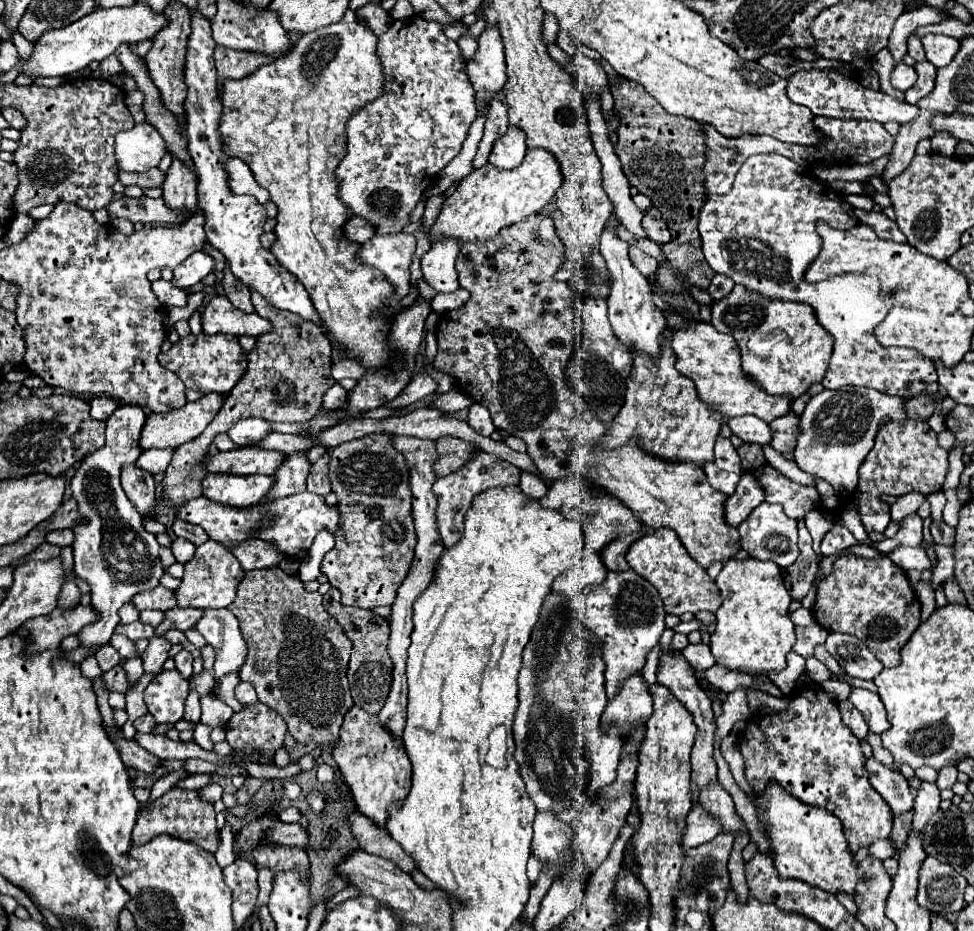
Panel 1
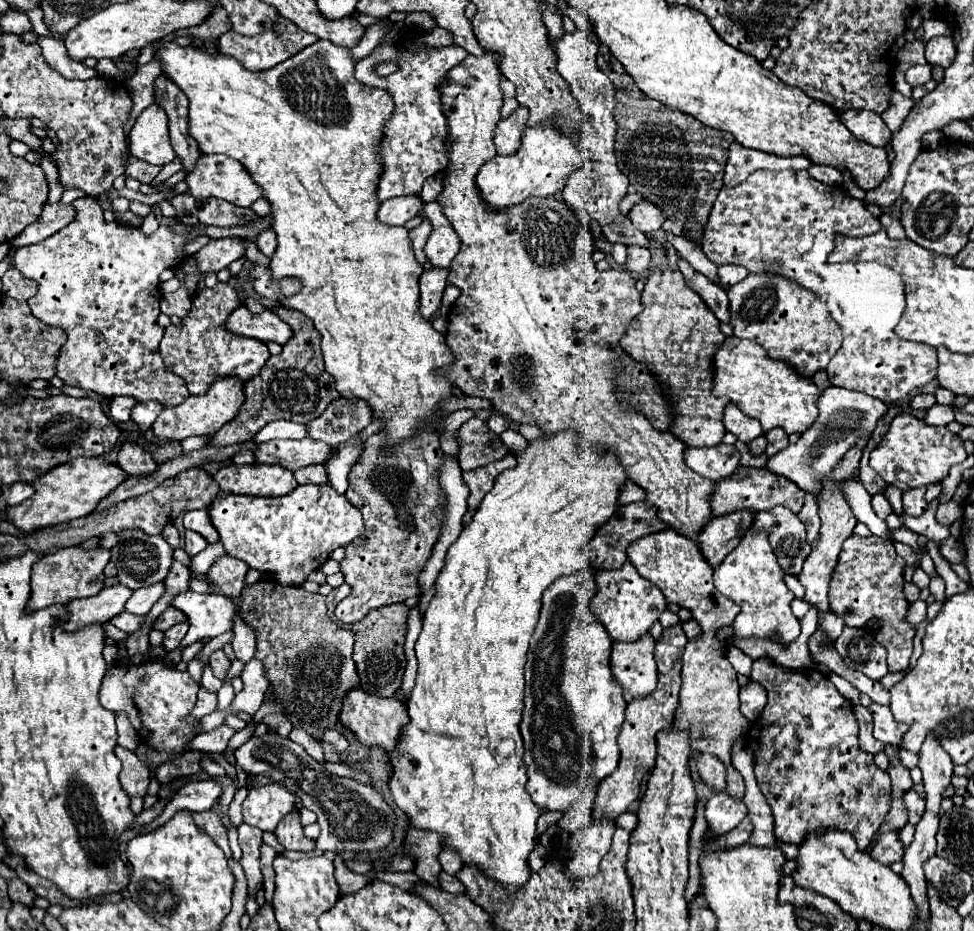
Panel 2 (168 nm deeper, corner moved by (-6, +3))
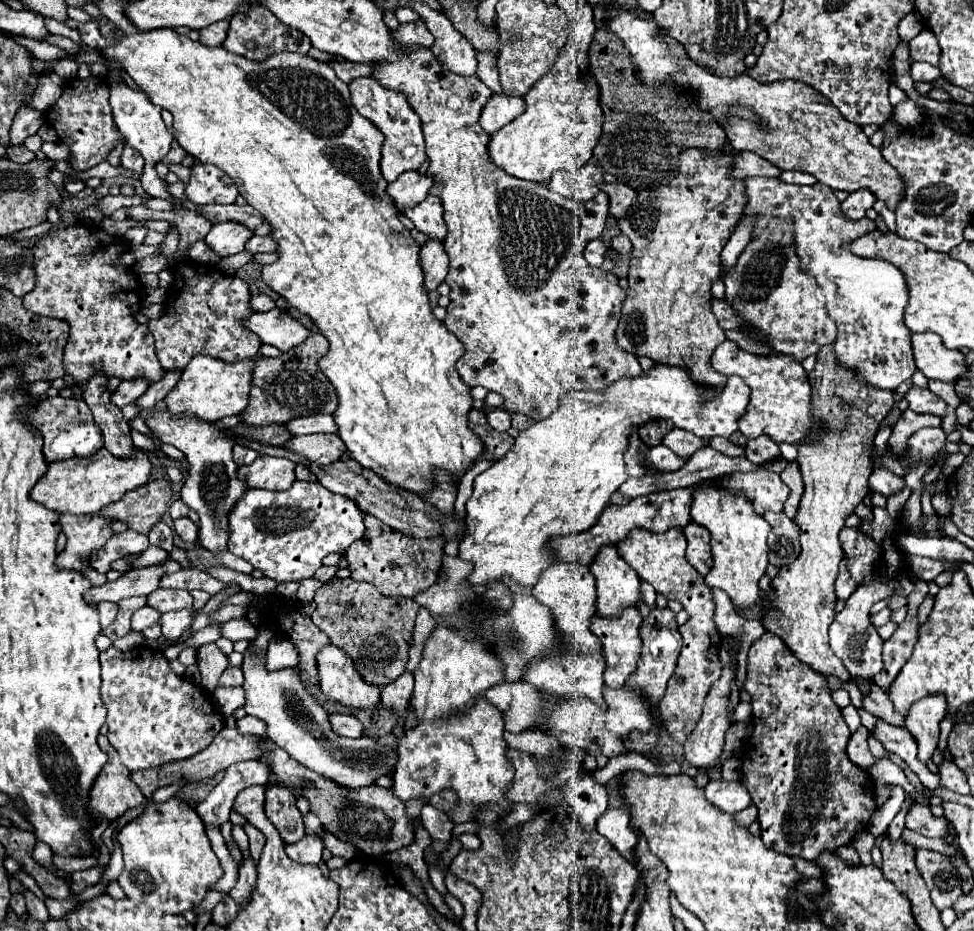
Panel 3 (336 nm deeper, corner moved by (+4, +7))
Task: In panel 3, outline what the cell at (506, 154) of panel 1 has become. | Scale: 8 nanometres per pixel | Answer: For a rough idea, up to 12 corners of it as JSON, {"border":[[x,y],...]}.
{"border":[[492,93],[480,125],[494,133],[526,109],[524,97]]}

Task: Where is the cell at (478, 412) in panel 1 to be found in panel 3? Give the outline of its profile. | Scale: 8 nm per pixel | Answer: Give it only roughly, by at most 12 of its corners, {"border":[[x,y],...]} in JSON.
{"border":[[490,411],[488,421],[496,431],[510,429],[510,413]]}

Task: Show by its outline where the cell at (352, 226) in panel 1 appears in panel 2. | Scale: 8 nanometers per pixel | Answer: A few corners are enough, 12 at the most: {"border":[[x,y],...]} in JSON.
{"border":[[394,197],[376,213],[384,225],[404,225],[422,209],[420,197]]}

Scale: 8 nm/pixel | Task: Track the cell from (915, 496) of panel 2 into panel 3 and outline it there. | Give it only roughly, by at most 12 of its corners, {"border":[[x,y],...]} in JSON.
{"border":[[878,465],[870,489],[890,495],[904,487],[904,479]]}

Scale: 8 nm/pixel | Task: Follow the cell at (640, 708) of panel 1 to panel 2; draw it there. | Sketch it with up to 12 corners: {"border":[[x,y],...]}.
{"border":[[654,639],[612,645],[610,669],[630,703],[656,691]]}

